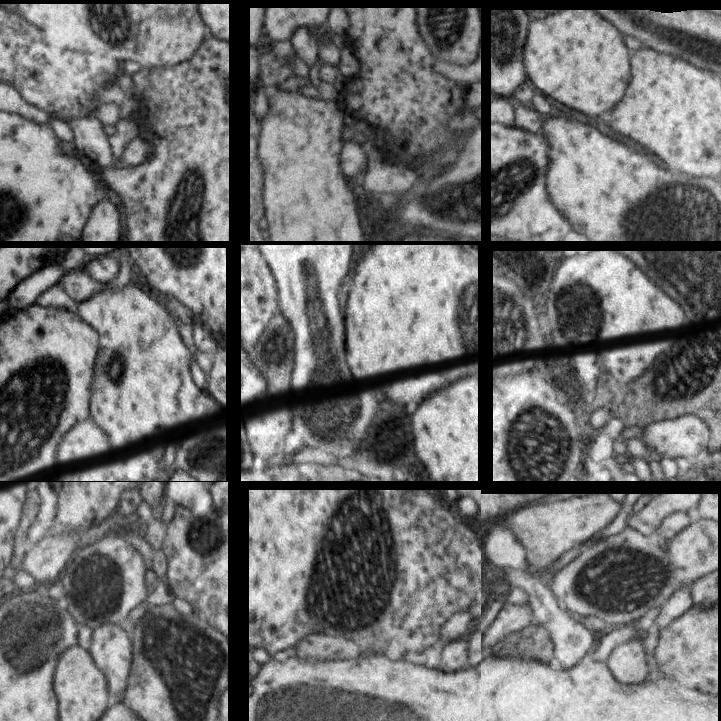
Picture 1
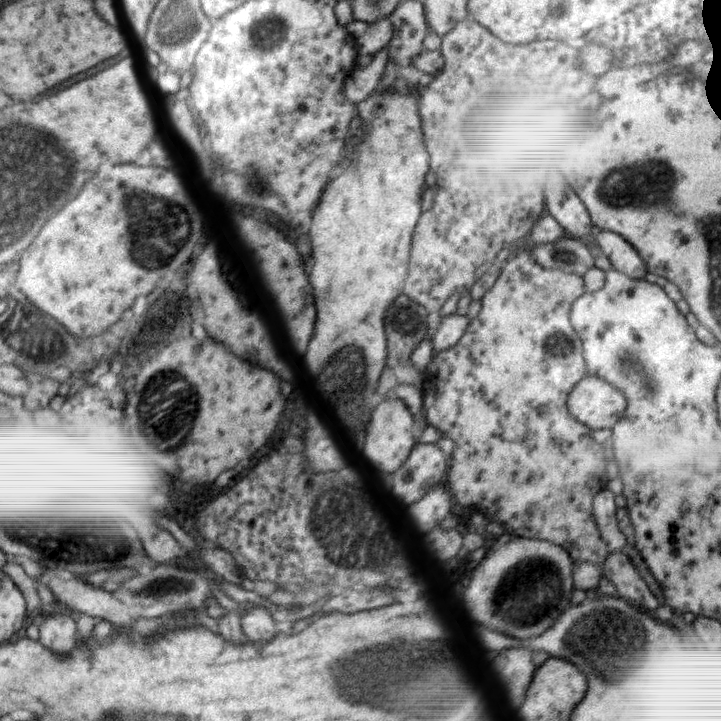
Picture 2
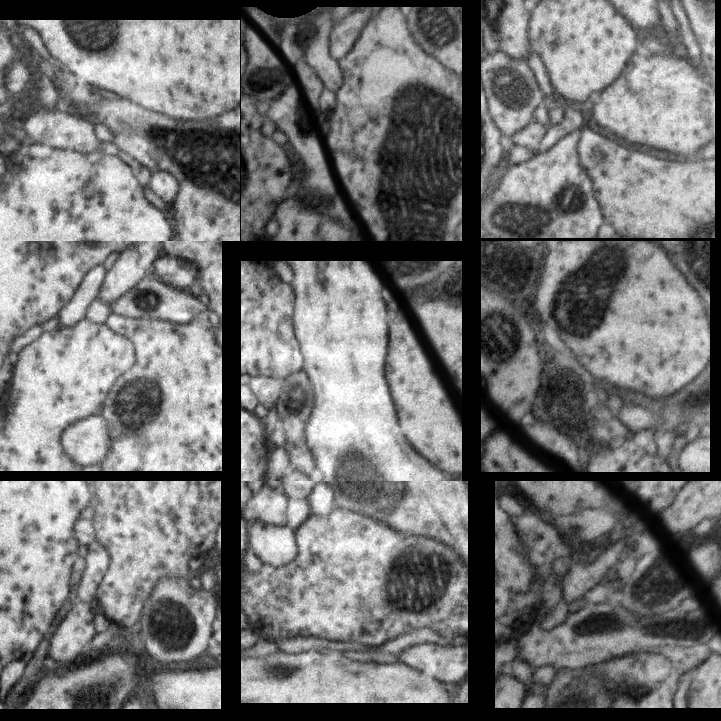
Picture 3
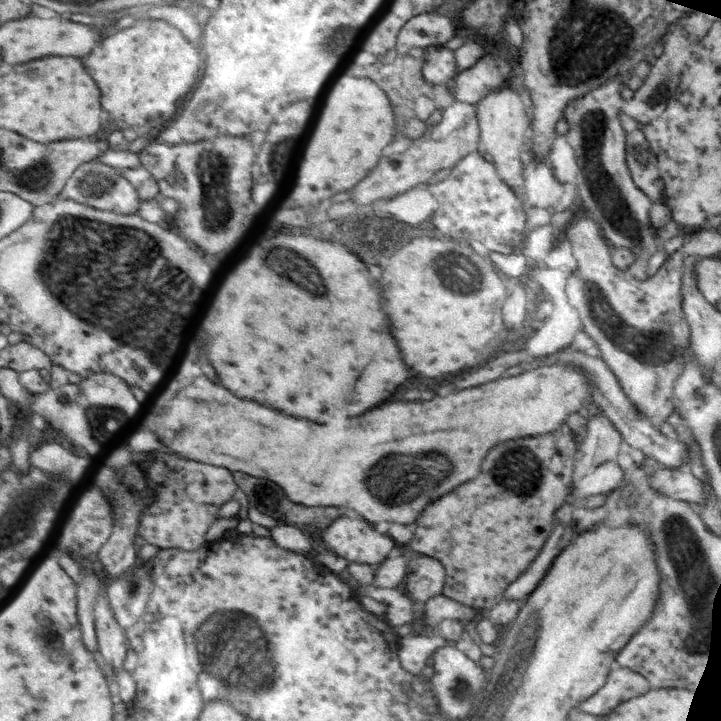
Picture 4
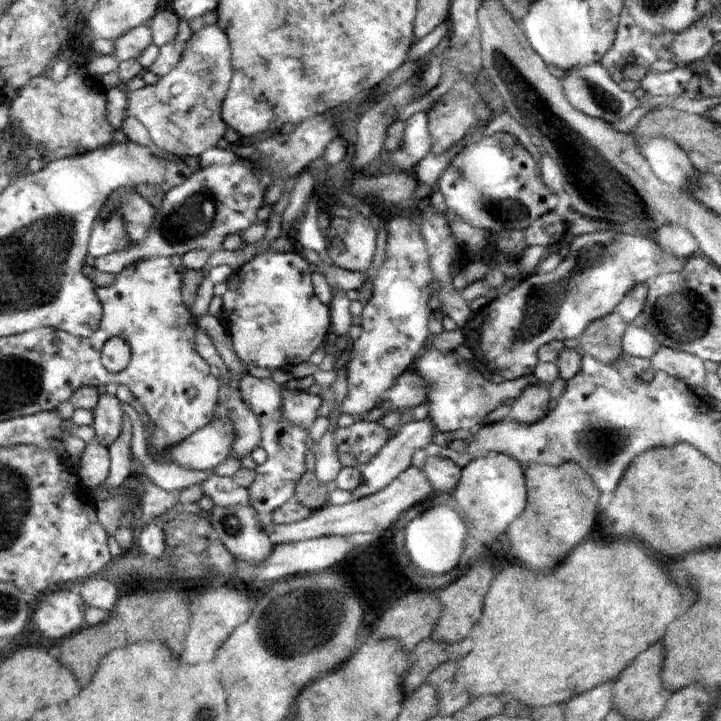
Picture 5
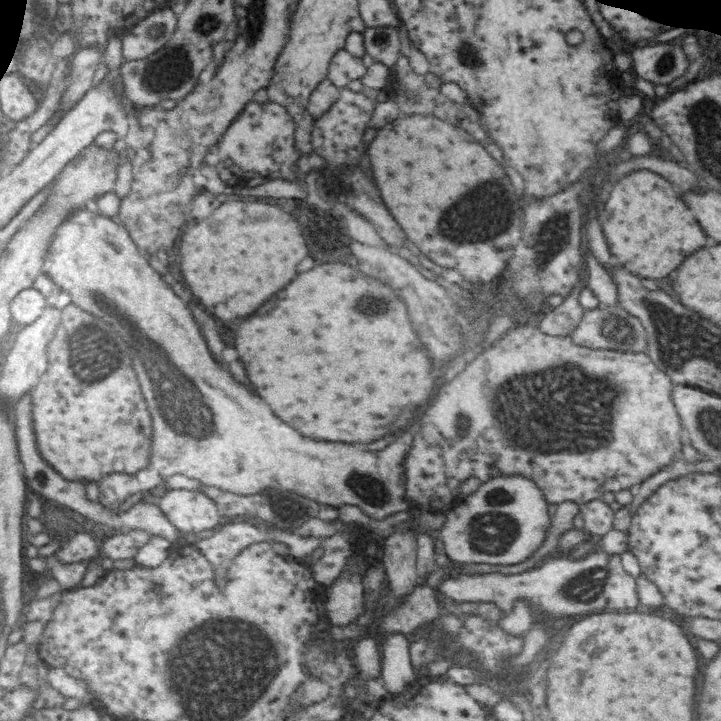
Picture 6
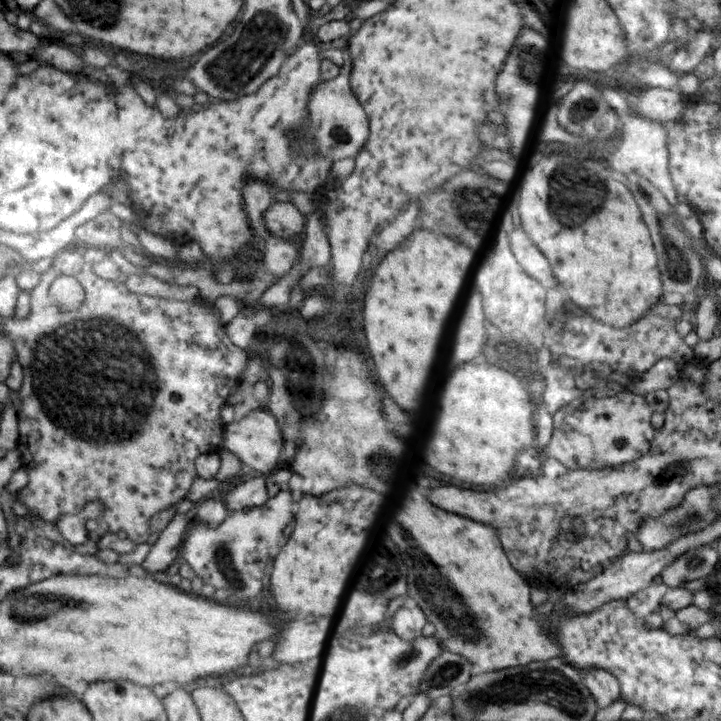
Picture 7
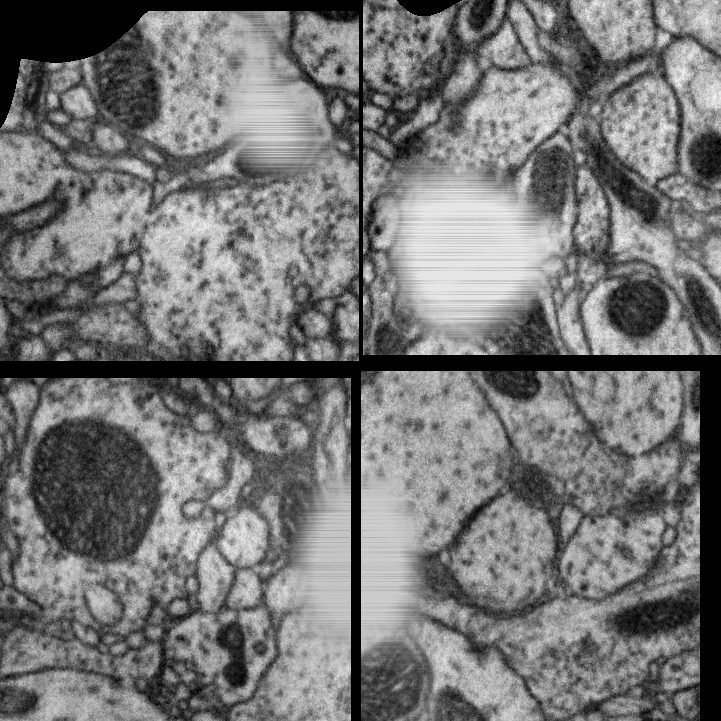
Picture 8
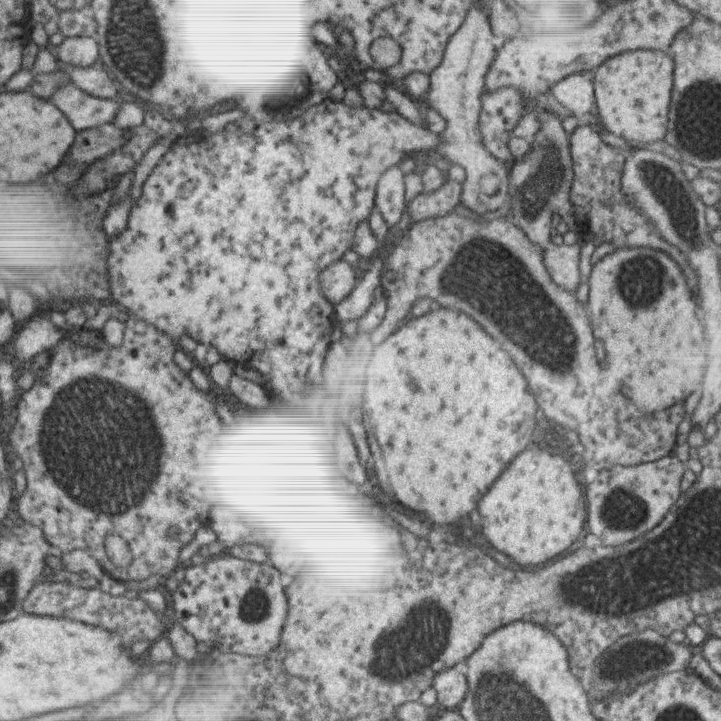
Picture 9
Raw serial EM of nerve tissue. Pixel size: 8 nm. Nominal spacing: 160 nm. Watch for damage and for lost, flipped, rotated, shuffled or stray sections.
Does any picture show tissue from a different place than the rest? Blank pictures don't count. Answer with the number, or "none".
5

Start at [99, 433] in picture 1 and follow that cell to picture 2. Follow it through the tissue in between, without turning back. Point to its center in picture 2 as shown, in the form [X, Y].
[597, 403]

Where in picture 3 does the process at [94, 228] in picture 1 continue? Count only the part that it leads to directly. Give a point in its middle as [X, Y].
[135, 262]

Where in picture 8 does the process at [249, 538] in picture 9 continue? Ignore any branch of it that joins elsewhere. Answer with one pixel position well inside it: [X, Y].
[215, 576]

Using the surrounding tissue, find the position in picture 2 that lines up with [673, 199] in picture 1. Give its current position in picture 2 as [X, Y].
[47, 125]

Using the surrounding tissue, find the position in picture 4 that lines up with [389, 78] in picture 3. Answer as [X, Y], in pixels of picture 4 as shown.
[11, 281]

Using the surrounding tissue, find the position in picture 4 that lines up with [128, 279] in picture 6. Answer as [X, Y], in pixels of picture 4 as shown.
[540, 388]

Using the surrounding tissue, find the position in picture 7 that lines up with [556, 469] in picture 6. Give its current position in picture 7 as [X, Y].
[365, 78]

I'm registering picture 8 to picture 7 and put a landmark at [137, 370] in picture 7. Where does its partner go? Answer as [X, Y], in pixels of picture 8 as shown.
[142, 470]

